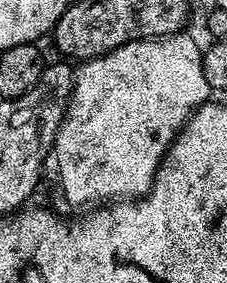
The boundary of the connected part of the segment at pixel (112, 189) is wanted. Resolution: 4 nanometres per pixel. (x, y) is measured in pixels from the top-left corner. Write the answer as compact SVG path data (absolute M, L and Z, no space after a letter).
M188 35L135 40L118 46L105 56L83 61L75 69L72 97L54 145L60 188L74 207L84 210L89 206L103 206L109 202L139 198L152 188L156 171L160 169L164 155L172 147L177 132L210 95L206 74L202 74L204 54L201 45L196 45L195 38Z

